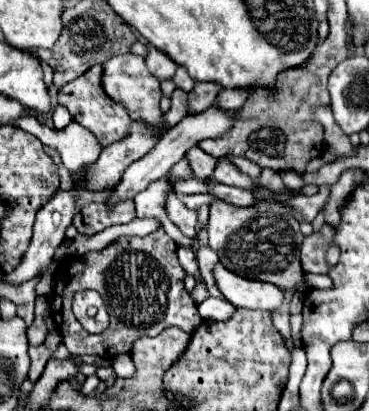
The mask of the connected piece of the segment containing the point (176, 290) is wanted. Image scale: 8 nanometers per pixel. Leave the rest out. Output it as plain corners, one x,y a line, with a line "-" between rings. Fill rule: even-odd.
164,229
146,237
120,237
102,251
92,251
76,261
60,265
60,271
54,275
54,299
50,303
52,319
72,355
98,355
112,359
114,355
130,353
136,339
156,337
168,327
178,327
186,333
196,331
202,317
198,315
196,301
190,295
182,297
184,277
186,271
176,257
176,243
164,233
-
84,289
98,291
106,303
110,325
108,331
100,335
86,333
72,313
72,297

